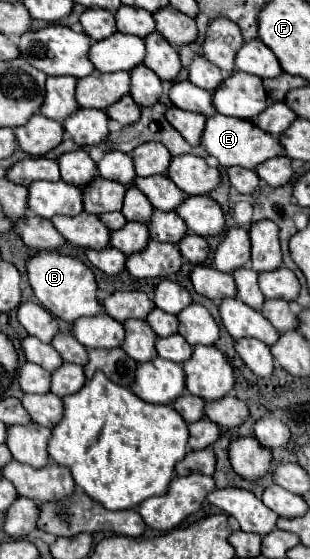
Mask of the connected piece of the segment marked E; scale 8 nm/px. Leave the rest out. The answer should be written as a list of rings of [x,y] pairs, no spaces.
[[[213,114],[207,118],[205,130],[201,136],[201,144],[205,146],[209,156],[217,158],[217,162],[223,168],[243,166],[243,168],[253,170],[259,162],[281,156],[281,144],[277,138],[273,138],[271,134],[265,134],[263,130],[257,130],[257,126],[253,126],[253,122],[249,122],[249,120],[229,118],[229,116],[221,116],[221,114]]]

